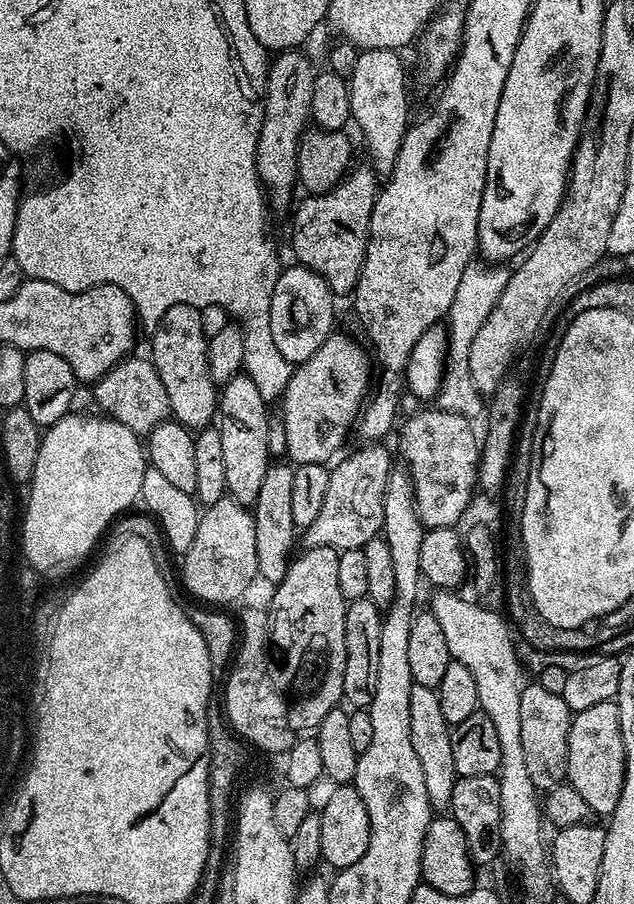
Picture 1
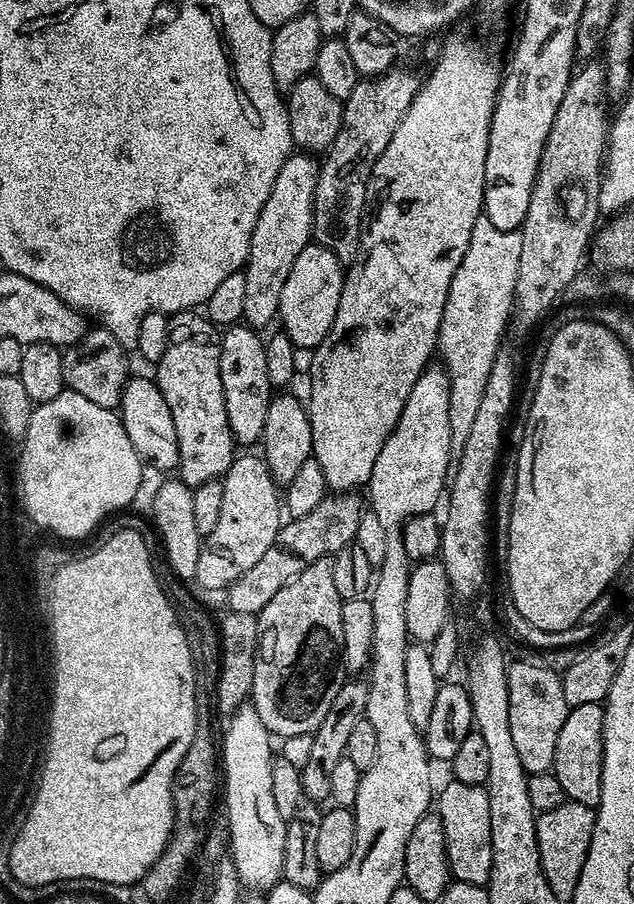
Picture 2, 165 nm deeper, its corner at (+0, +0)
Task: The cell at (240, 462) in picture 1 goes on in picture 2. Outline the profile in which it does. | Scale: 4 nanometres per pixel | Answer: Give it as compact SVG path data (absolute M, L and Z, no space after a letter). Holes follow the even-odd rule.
M241 322L229 327L220 338L220 373L222 390L226 394L226 418L237 445L252 444L255 440L257 443L263 437L266 410L274 395L270 379L267 378L265 341L260 336L257 329Z

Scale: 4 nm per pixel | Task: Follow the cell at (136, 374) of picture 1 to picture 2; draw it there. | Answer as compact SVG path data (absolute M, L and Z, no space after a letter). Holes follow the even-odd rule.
M89 327L82 339L63 349L62 374L64 382L67 391L82 394L82 398L87 398L89 402L95 402L97 406L116 410L120 407L124 387L130 379L129 353L114 338L114 334L110 334L108 328L95 327Z

